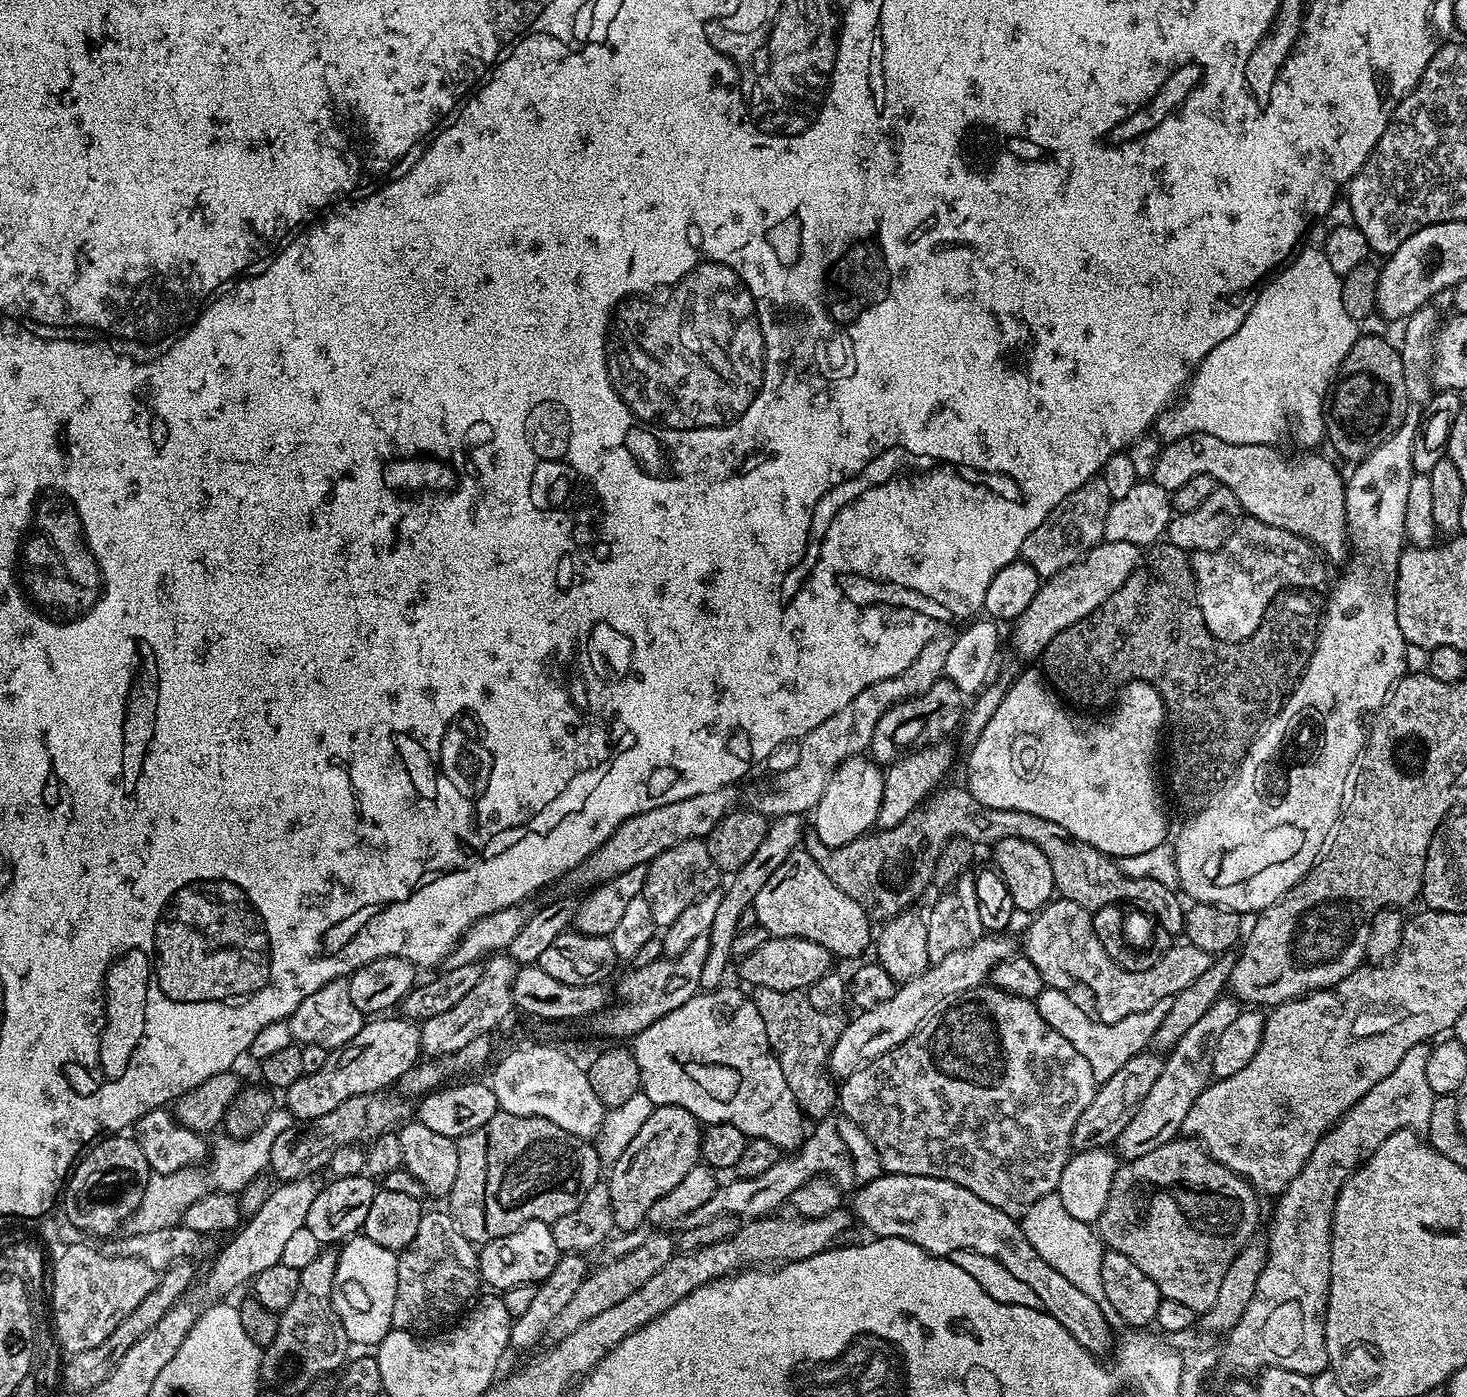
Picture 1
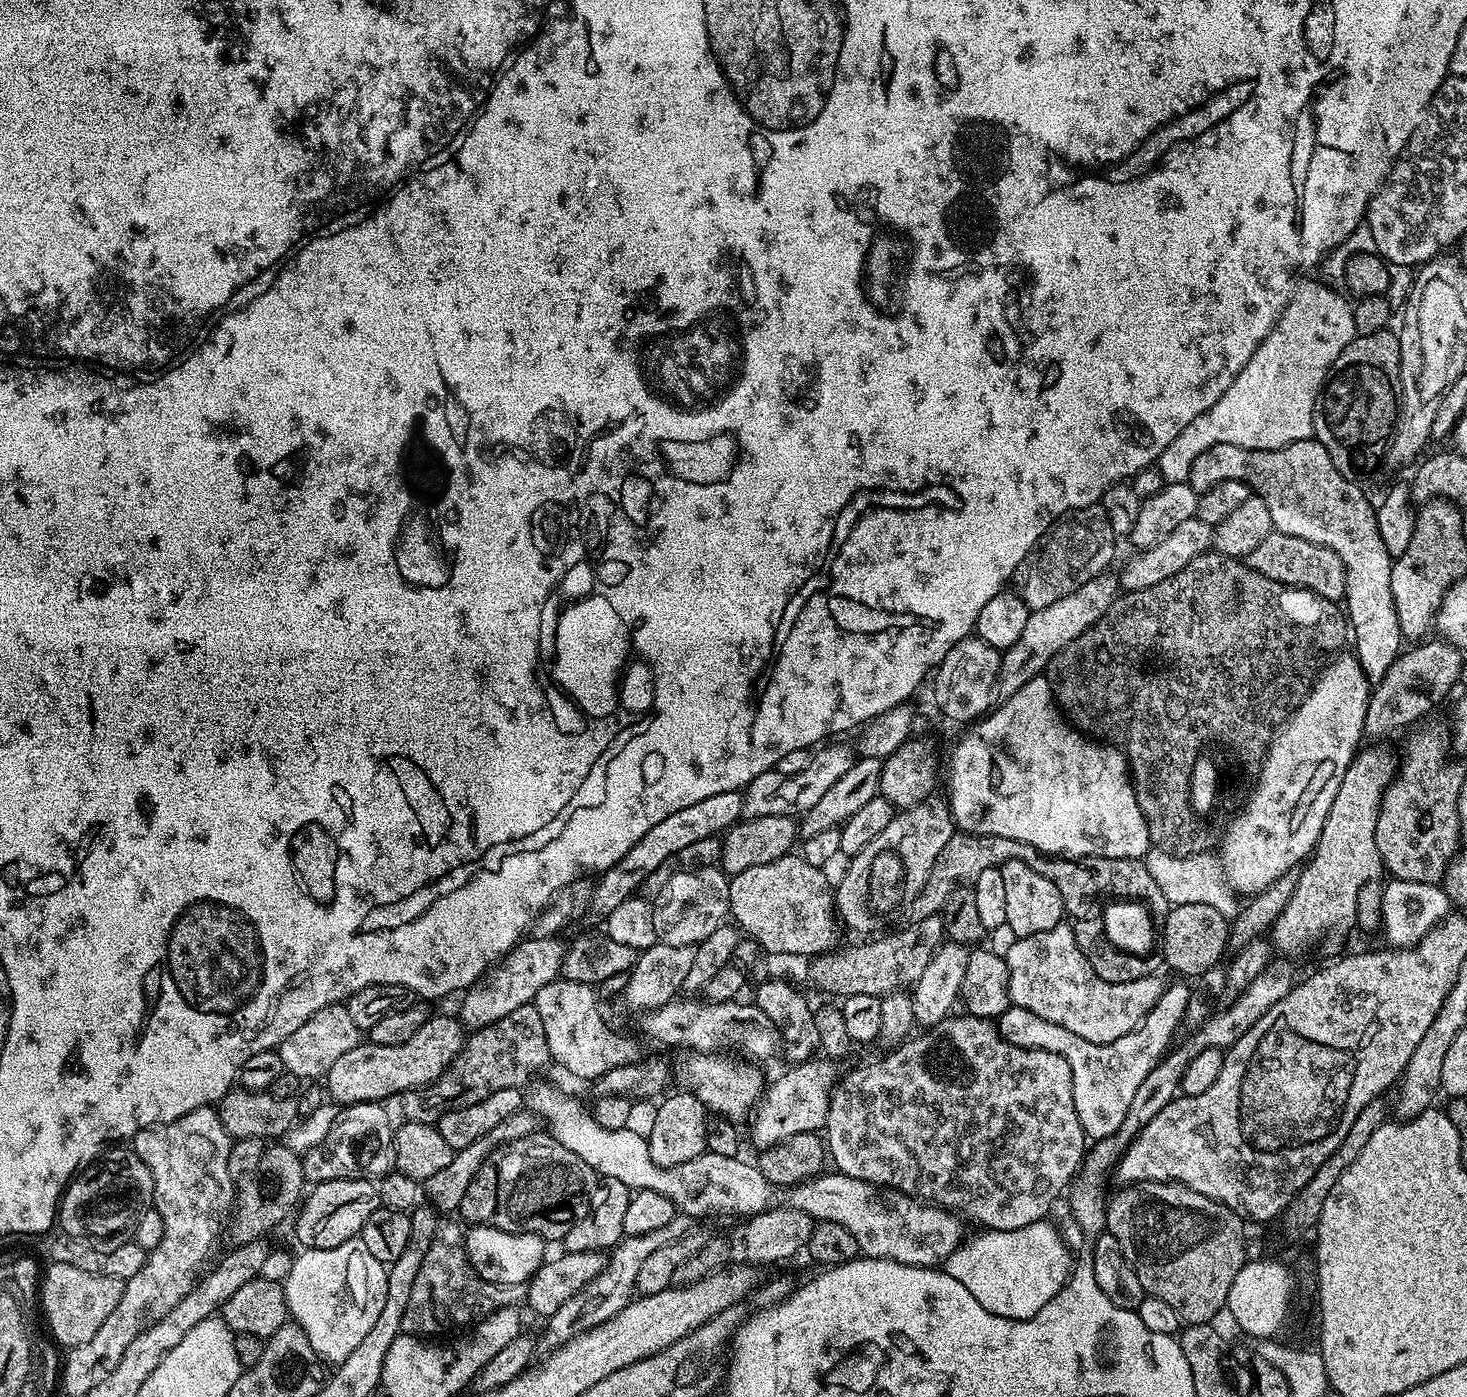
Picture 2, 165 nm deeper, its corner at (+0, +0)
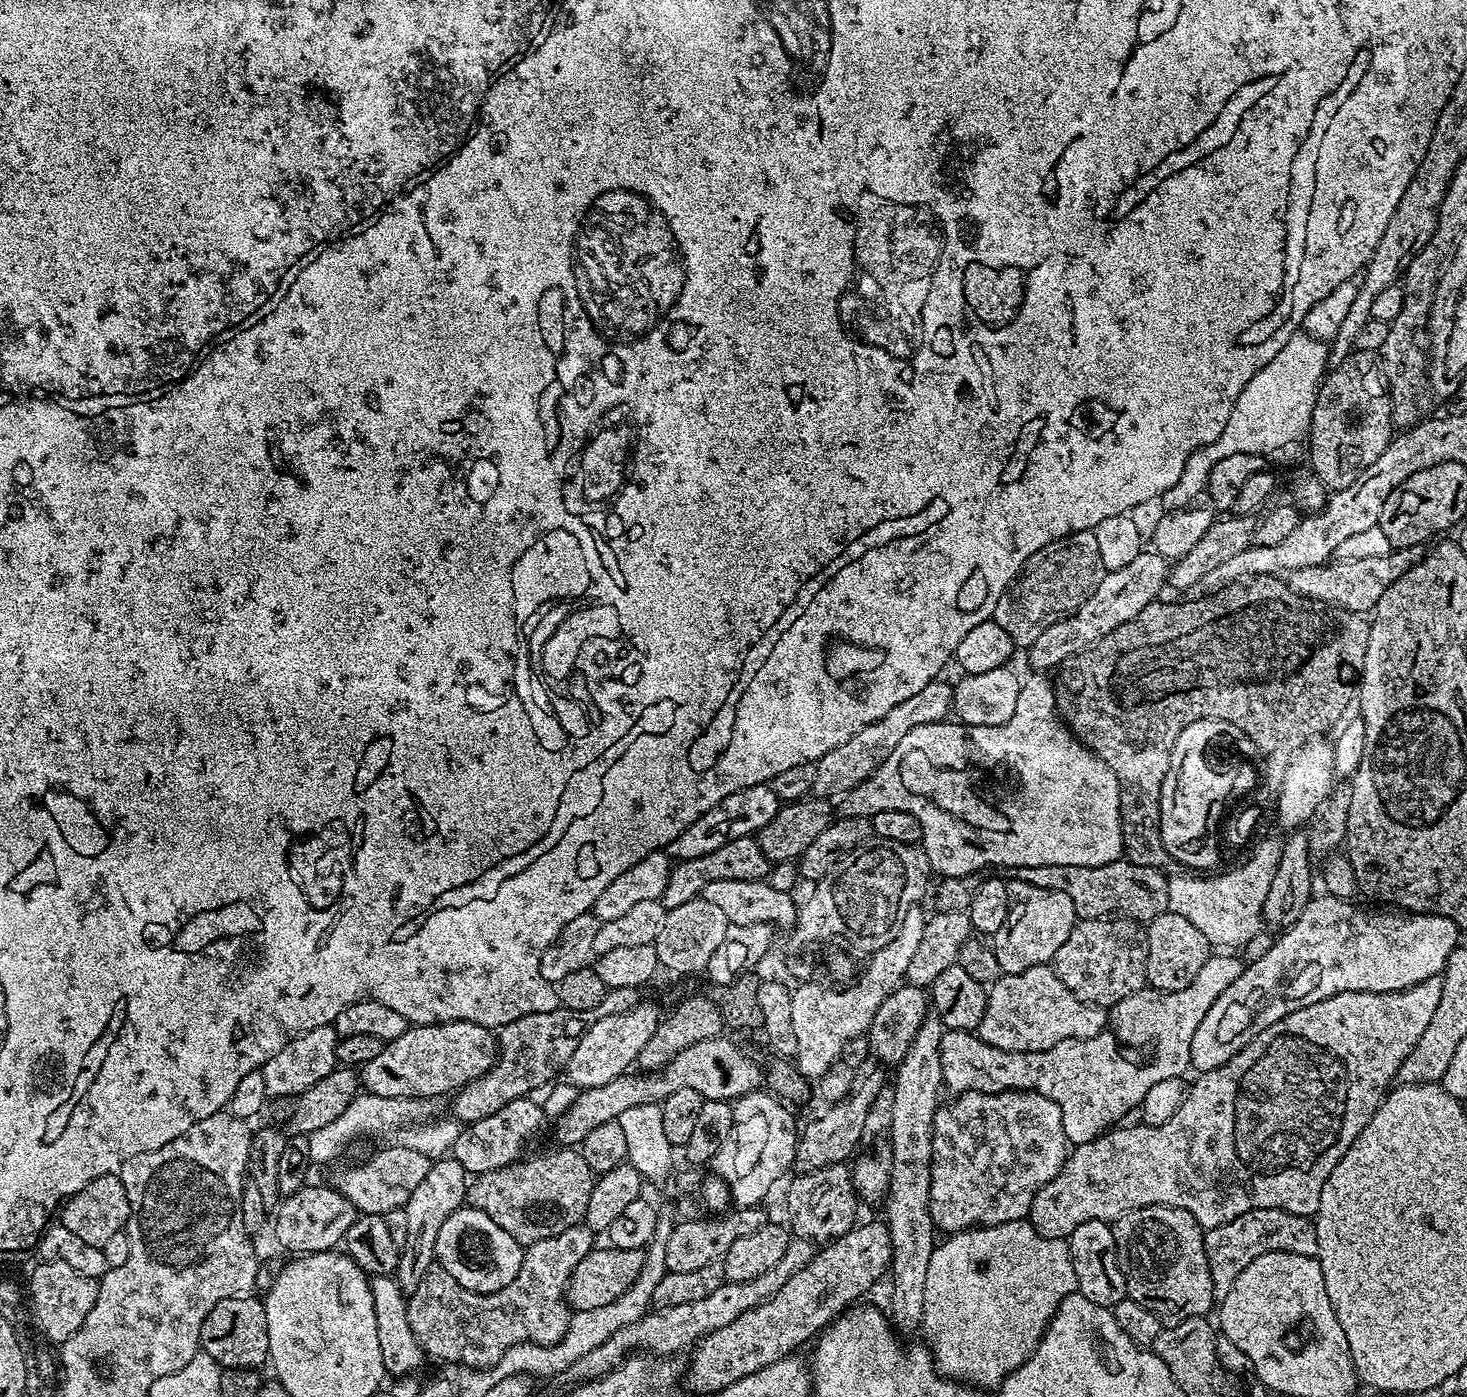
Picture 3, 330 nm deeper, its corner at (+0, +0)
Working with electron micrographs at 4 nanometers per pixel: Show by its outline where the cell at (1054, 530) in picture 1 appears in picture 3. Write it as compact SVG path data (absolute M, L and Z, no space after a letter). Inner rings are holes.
M1095 531L1072 532L1068 536L1042 546L1042 550L1035 552L1026 561L1023 572L1012 581L1011 588L1002 594L1002 598L998 598L998 606L994 610L992 619L1010 634L1012 643L1017 649L1026 650L1037 641L1042 635L1042 630L1046 630L1046 626L1054 626L1054 622L1079 610L1092 597L1094 590L1098 590L1098 582L1102 582L1104 573L1102 554L1098 550Z

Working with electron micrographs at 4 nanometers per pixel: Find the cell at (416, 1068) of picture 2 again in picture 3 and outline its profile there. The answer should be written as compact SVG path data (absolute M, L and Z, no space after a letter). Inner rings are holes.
M455 1020L445 1024L418 1024L408 1027L398 1038L387 1041L375 1058L360 1065L358 1075L363 1091L378 1094L382 1098L423 1101L424 1096L447 1097L459 1092L471 1080L486 1074L495 1064L497 1051L497 1037L489 1029L474 1022Z

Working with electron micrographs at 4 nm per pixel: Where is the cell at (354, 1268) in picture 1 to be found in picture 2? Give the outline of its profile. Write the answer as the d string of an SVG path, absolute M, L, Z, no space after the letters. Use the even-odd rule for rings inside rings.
M359 1237L342 1242L340 1246L328 1249L303 1249L297 1253L286 1280L283 1283L291 1319L300 1325L311 1346L327 1363L339 1364L354 1352L355 1347L366 1338L374 1326L379 1311L386 1302L387 1267L370 1254L366 1244Z

